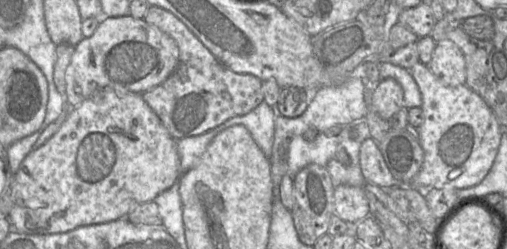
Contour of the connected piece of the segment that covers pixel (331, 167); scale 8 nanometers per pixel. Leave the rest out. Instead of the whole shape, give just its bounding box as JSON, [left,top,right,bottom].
[326,140,366,187]

